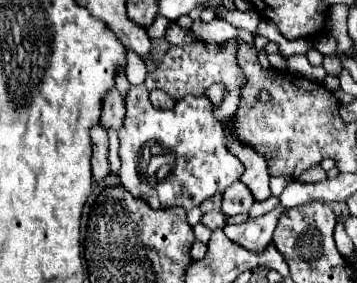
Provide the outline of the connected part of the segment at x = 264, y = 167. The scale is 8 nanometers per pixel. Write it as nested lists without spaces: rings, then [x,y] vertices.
[[[224,129],[224,141],[226,141],[228,151],[244,163],[244,173],[240,179],[252,191],[254,199],[258,199],[258,201],[268,199],[270,197],[268,179],[270,177],[268,177],[268,161],[264,159],[264,155],[258,153],[252,145],[232,137],[230,131],[226,131],[226,129]]]

